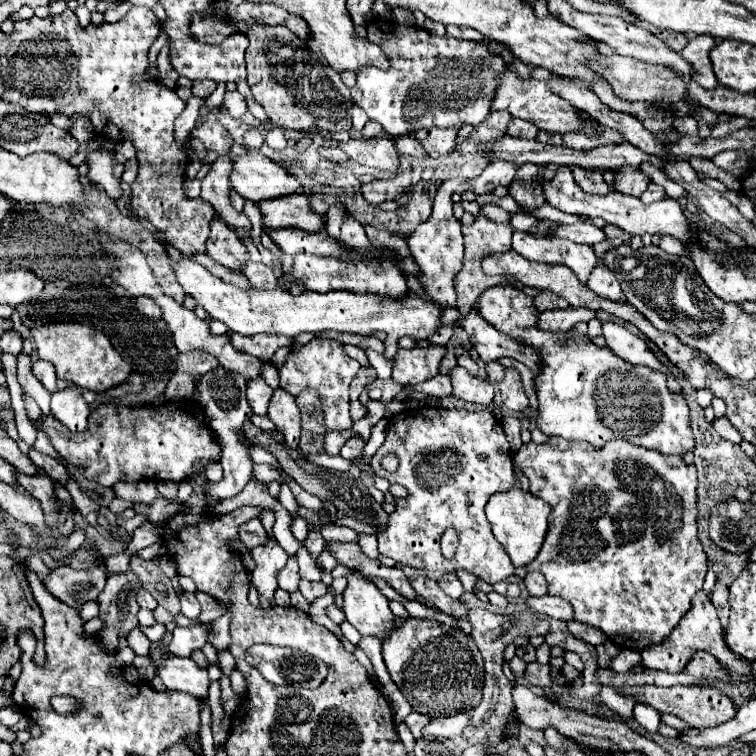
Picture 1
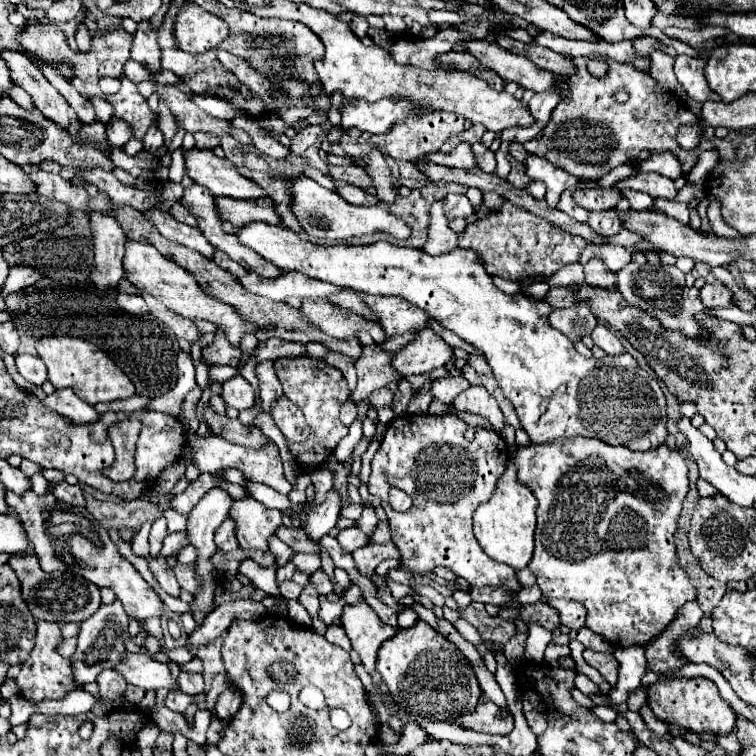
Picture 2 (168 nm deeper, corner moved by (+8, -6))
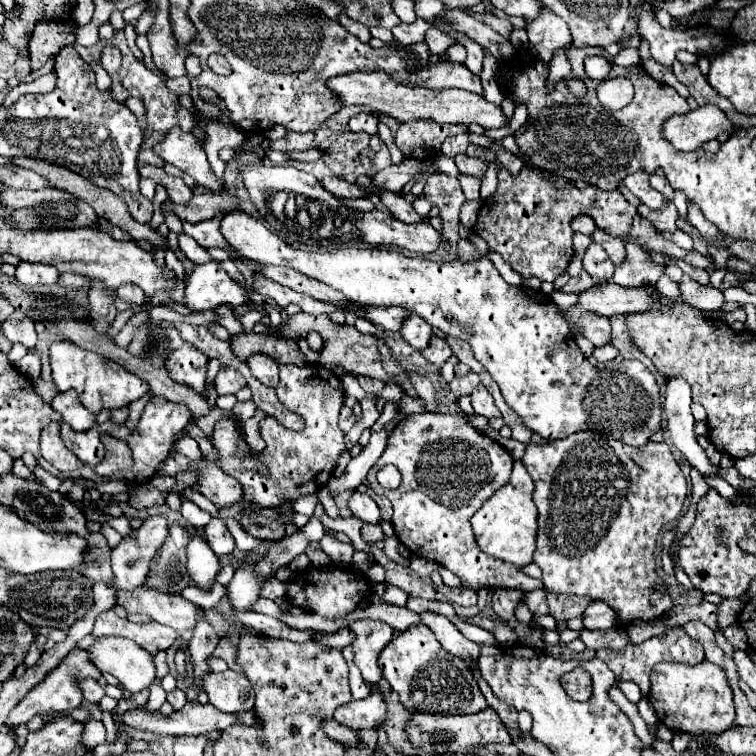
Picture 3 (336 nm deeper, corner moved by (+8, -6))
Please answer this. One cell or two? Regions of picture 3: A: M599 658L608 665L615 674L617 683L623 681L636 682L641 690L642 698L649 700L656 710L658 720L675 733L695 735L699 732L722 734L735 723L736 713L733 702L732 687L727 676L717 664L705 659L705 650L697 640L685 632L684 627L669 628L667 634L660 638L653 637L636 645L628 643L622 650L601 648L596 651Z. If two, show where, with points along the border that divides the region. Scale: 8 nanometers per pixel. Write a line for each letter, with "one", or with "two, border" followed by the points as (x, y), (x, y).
A: two, border (704, 659), (693, 664), (680, 661), (658, 662), (650, 671), (648, 698)

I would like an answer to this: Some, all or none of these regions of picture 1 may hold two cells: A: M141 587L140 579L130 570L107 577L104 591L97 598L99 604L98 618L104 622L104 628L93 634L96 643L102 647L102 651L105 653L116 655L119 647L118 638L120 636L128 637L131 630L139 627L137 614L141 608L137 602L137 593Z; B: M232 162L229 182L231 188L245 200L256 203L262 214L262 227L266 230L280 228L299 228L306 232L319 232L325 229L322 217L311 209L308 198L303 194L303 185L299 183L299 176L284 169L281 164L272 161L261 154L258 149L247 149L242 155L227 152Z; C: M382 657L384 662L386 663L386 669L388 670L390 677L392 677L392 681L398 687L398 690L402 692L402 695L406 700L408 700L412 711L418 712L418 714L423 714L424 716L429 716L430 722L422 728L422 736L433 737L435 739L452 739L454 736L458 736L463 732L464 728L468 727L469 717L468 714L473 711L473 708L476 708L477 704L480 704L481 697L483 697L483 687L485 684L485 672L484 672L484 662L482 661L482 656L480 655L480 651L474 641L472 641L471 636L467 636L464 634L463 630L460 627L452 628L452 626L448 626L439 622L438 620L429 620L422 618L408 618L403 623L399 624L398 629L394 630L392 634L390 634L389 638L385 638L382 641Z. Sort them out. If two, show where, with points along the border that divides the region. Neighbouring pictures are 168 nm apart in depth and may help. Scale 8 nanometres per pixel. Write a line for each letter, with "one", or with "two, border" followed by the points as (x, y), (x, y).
A: one
B: two, border (302, 193), (295, 192), (279, 195), (275, 198), (263, 199), (256, 203)
C: two, border (467, 714), (460, 712), (431, 719)

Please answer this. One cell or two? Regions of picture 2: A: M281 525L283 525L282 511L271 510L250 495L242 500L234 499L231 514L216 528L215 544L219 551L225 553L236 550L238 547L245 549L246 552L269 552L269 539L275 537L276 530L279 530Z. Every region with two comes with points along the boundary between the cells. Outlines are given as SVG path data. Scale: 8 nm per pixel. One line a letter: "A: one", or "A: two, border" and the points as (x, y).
A: two, border (228, 517), (235, 522), (235, 537), (239, 546)

